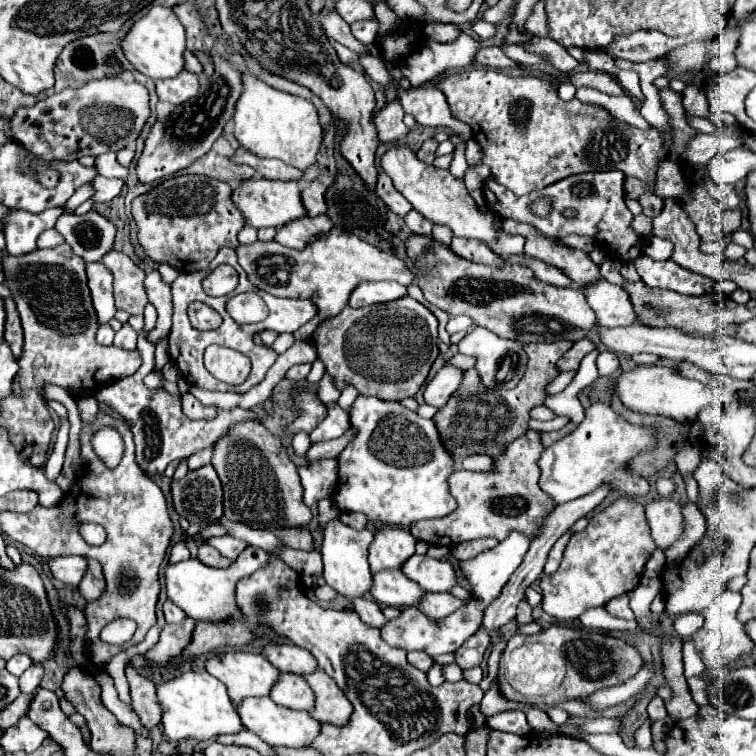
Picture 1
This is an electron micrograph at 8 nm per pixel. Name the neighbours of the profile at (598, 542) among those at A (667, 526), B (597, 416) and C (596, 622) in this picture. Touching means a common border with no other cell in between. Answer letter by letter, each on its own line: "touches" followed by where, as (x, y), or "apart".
A: touches (649, 527)
B: touches (632, 496)
C: touches (587, 610)

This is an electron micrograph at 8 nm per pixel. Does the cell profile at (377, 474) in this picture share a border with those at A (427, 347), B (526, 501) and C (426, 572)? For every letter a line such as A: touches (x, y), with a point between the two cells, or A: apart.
A: touches (379, 398)
B: touches (450, 494)
C: apart

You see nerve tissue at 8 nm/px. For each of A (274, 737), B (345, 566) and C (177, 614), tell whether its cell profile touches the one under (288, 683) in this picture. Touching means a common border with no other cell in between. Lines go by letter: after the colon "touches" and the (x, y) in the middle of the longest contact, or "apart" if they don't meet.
A: touches (285, 706)
B: apart
C: apart

